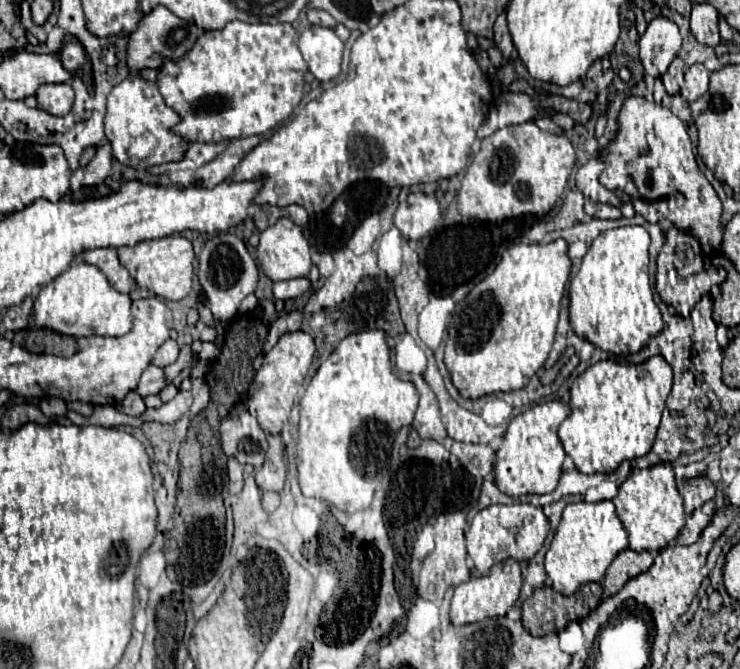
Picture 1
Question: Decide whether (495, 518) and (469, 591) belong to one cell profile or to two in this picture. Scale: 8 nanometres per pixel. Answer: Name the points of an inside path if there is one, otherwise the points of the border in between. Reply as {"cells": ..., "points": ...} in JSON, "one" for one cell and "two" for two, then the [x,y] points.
{"cells":"two","points":[[482,576],[488,575],[492,566],[495,566],[498,562],[504,562],[508,558],[513,558],[522,563]]}

